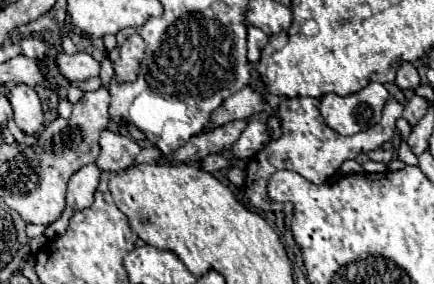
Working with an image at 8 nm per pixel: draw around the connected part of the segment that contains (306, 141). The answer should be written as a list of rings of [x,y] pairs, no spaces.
[[[298,97],[298,99],[284,99],[278,107],[278,117],[282,123],[282,137],[278,141],[270,141],[268,145],[264,145],[264,149],[246,165],[246,185],[244,185],[244,197],[250,205],[254,205],[260,211],[272,211],[274,205],[268,201],[266,197],[266,181],[268,177],[278,171],[278,169],[290,169],[300,173],[302,177],[306,177],[308,181],[320,185],[326,179],[330,179],[340,165],[346,159],[354,159],[358,153],[368,153],[374,149],[380,149],[382,143],[392,141],[396,135],[396,119],[402,115],[404,105],[398,101],[388,101],[382,113],[382,121],[378,125],[374,125],[368,131],[360,131],[356,135],[344,137],[336,131],[332,131],[320,111],[318,111],[318,99],[312,97]]]

